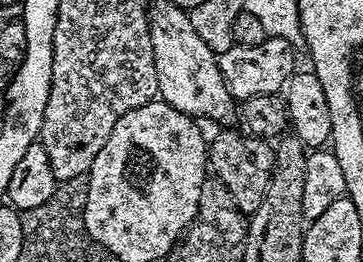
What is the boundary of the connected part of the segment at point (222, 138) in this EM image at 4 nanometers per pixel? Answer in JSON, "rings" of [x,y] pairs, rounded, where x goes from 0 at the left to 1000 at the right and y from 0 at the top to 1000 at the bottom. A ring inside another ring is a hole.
{"rings":[[[609,485],[570,553],[570,630],[592,672],[609,687],[609,706],[623,721],[625,752],[645,763],[661,813],[691,821],[702,805],[713,805],[713,775],[725,775],[725,744],[741,710],[741,687],[752,664],[752,592],[755,557],[744,550],[733,527],[694,519],[661,489],[620,492],[631,485]]]}

